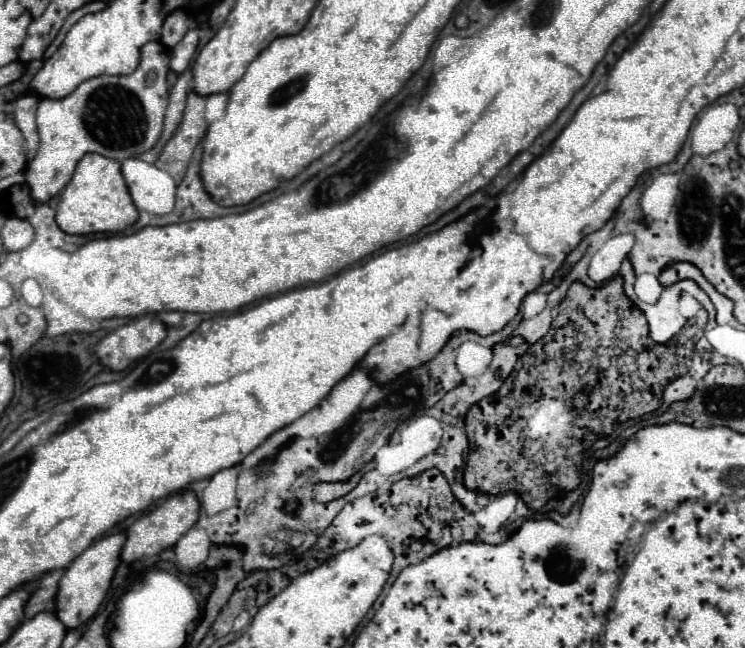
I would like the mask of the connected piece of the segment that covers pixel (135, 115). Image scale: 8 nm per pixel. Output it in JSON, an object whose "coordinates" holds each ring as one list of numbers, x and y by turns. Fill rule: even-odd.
{"coordinates":[[148,41,140,53,139,65,130,75,94,77,84,81,64,99,40,99,36,111,40,149,26,169,26,183,36,201,48,201,52,195,58,195,74,175,84,153,98,153,124,161,126,157,136,157,156,145,168,105,166,75,170,71,170,55,160,41],[90,99,94,99,92,109,96,109,96,127,92,127,92,131,88,127]]}

